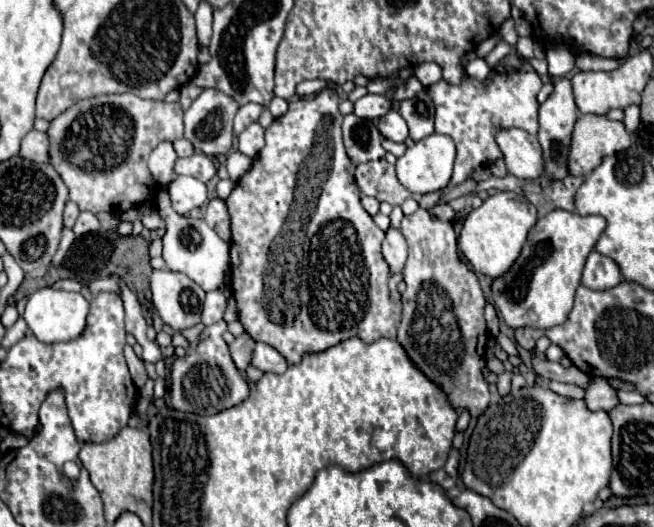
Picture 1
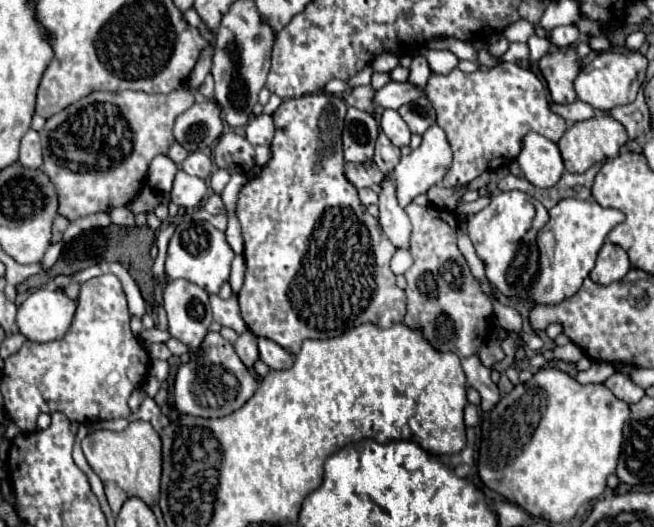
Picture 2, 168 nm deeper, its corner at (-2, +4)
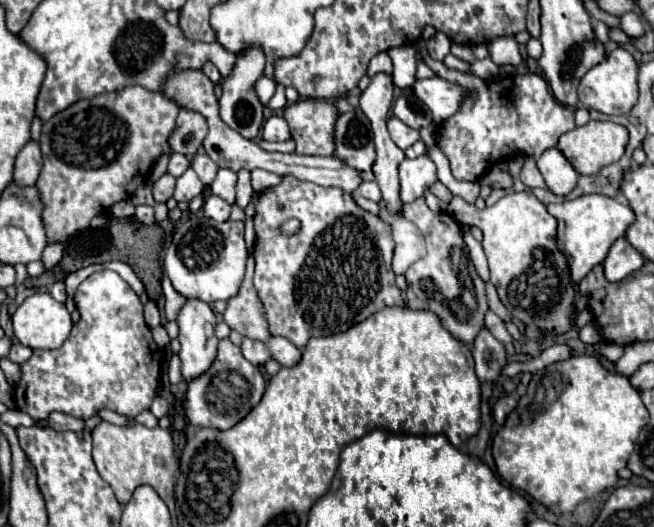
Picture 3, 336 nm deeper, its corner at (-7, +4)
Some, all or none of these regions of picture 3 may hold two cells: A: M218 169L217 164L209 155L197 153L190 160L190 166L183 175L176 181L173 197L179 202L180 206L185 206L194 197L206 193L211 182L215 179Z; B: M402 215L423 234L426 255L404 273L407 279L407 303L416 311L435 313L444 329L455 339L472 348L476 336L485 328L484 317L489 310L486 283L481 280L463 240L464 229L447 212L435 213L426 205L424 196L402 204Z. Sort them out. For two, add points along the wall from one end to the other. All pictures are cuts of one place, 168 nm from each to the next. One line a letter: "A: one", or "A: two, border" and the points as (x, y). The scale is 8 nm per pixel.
A: two, border (190, 165), (190, 168), (207, 188)
B: one

